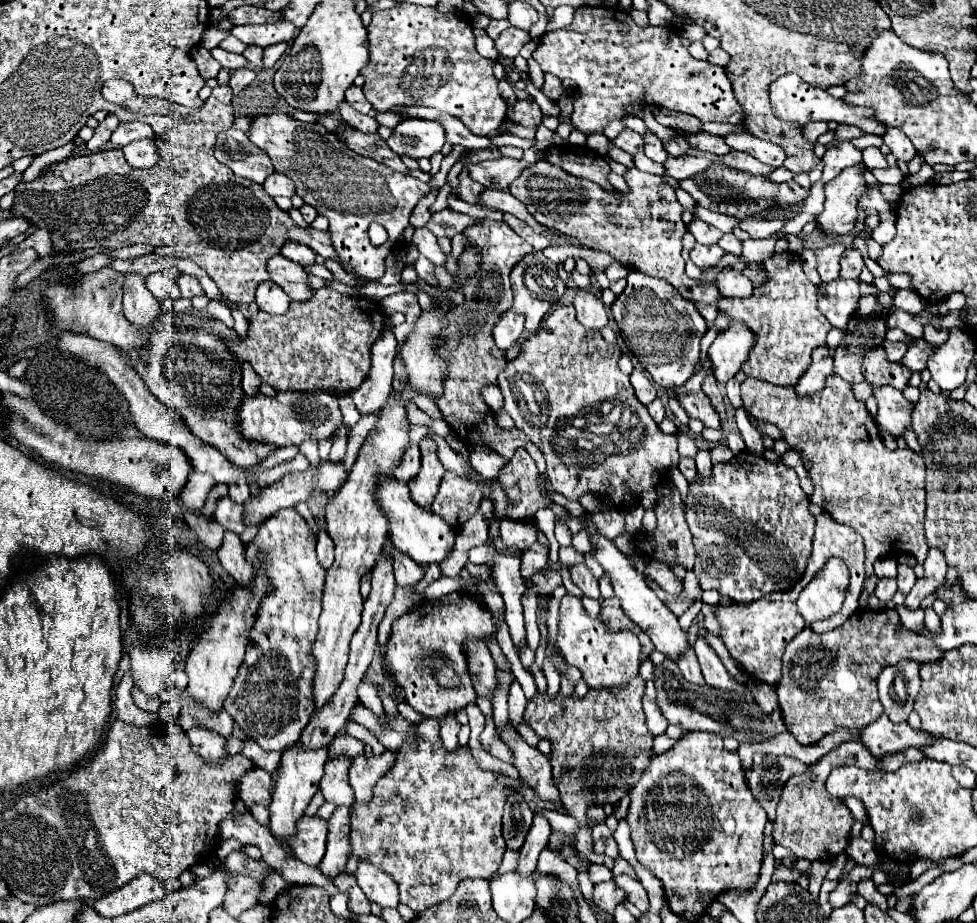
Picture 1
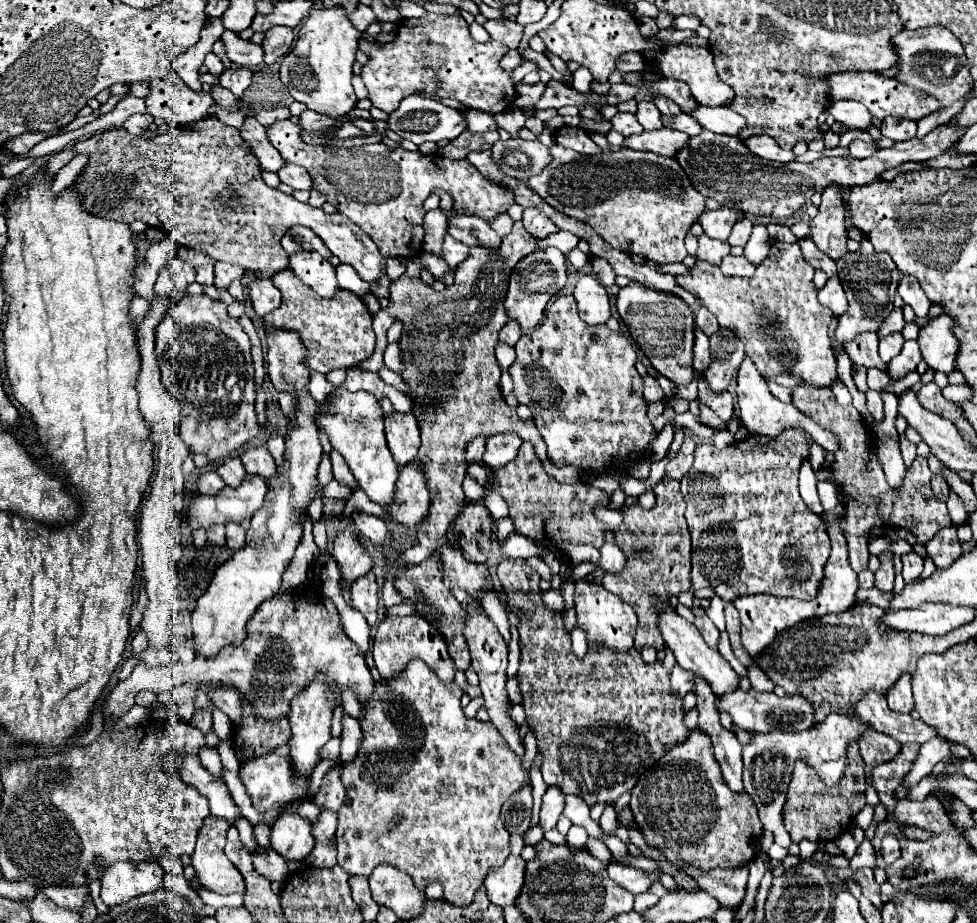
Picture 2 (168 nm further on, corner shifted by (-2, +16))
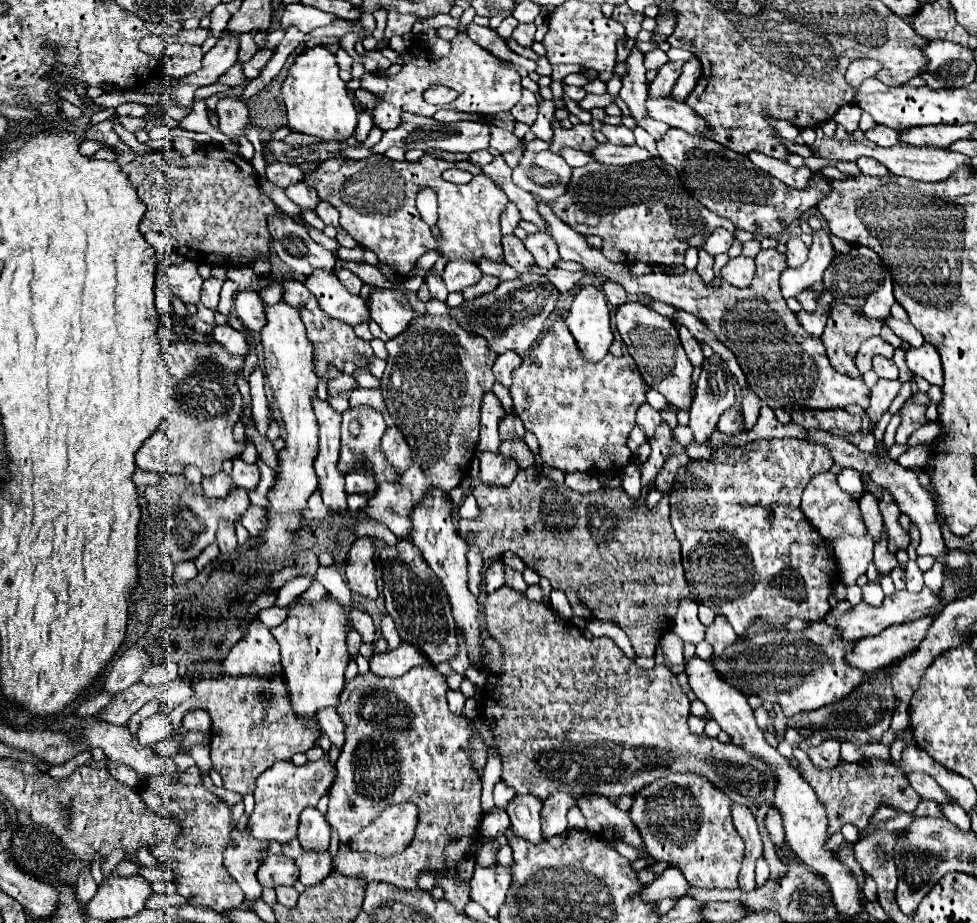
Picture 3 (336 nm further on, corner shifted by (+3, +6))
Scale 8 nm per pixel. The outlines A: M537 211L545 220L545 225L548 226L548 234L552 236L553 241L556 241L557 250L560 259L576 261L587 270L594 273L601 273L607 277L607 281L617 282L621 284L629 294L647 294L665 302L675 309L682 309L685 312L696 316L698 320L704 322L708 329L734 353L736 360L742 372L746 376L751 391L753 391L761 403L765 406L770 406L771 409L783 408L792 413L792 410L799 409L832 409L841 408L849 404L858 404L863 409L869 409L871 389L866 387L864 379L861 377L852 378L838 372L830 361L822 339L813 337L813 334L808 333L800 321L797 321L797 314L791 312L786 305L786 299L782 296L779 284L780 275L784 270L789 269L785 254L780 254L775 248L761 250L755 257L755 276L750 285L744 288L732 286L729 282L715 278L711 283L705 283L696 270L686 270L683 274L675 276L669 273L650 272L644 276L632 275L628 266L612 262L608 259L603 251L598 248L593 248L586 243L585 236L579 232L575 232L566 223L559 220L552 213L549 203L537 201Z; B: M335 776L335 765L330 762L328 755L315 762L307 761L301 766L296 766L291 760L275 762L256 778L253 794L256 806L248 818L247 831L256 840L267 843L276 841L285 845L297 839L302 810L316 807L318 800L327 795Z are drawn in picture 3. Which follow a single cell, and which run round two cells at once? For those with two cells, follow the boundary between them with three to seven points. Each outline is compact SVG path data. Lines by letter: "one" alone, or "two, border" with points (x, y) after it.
A: one
B: one

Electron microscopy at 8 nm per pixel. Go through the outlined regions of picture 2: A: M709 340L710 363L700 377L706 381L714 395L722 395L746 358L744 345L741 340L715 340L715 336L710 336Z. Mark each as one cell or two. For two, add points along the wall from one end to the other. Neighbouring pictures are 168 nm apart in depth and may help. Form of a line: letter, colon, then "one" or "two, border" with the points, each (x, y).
A: one

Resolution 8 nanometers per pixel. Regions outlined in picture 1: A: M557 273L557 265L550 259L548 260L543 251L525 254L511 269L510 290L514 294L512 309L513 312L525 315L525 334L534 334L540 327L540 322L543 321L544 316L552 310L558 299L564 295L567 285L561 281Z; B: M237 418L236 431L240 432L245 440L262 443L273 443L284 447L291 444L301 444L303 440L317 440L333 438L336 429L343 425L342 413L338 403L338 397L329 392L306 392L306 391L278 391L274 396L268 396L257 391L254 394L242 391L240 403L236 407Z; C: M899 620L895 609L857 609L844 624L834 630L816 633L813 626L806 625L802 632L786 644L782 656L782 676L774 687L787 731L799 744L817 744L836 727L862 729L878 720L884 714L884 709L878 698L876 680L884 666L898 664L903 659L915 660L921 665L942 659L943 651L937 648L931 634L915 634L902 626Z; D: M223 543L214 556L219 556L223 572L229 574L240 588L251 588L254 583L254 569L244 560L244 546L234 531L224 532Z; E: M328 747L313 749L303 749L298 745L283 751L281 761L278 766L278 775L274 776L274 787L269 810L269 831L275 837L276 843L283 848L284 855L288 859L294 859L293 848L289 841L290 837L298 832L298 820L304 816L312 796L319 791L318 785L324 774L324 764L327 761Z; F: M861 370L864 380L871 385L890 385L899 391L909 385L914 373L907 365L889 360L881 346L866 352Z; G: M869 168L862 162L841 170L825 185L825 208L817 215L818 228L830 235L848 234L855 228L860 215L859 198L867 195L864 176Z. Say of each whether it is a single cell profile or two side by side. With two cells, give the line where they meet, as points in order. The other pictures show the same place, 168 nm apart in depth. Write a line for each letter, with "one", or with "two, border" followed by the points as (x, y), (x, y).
A: one
B: one
C: one
D: one
E: one
F: one
G: one

